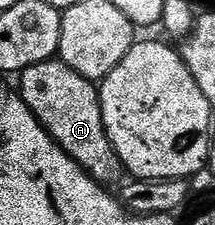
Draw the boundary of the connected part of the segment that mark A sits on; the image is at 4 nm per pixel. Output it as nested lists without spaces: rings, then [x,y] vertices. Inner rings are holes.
[[[53,57],[40,64],[32,64],[32,68],[24,68],[17,75],[16,90],[22,95],[24,104],[28,104],[32,116],[40,120],[48,136],[52,136],[54,143],[68,152],[68,156],[72,156],[80,168],[84,168],[88,177],[107,188],[117,187],[123,181],[124,167],[112,140],[106,134],[102,96],[96,83]]]

